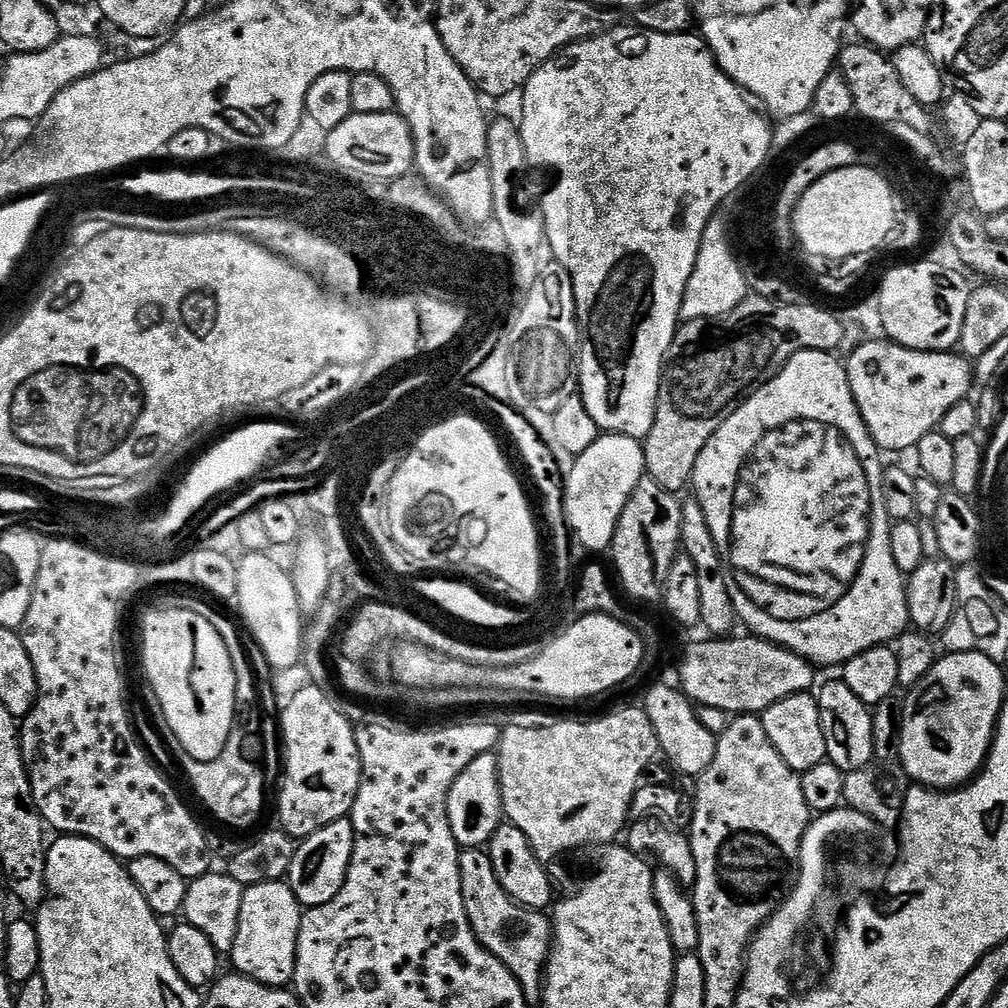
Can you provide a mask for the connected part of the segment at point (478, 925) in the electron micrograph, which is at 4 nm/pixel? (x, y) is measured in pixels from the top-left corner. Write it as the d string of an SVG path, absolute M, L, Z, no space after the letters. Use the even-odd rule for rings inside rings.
M465 848L460 853L460 877L462 878L462 902L474 934L480 945L498 962L502 962L518 978L529 1002L541 999L548 951L552 949L552 922L543 911L522 908L509 898L498 882L487 851Z

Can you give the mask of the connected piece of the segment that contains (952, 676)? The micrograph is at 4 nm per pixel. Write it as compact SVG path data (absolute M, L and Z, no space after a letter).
M949 652L941 655L937 659L936 664L930 670L930 674L926 674L926 678L922 678L922 682L918 682L907 693L906 699L903 701L904 714L900 718L900 754L898 764L913 785L921 788L935 788L937 790L951 790L953 788L965 787L969 782L975 780L976 773L984 767L984 761L988 758L988 752L992 749L992 737L996 735L996 723L1000 721L1000 711L1006 702L1004 696L1004 672L999 663L990 658L986 658L986 654L978 654L977 652Z

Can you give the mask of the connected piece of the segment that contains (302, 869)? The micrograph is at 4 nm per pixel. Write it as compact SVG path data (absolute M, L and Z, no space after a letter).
M351 819L335 820L330 822L330 826L322 826L322 830L303 837L299 841L286 877L286 883L291 886L292 893L296 895L300 905L310 909L330 902L346 882L353 854L354 826Z

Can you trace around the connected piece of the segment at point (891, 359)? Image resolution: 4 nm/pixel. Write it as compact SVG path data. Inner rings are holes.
M888 338L881 339L865 339L863 343L847 353L846 367L850 390L854 394L854 402L870 434L876 439L876 447L885 453L904 452L907 448L909 451L915 449L917 442L926 434L939 429L946 410L969 399L968 391L974 388L974 368L963 355L955 351L919 352L904 348Z

